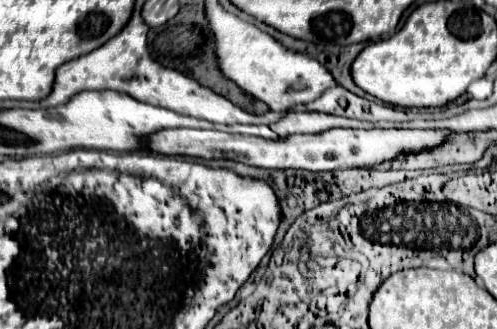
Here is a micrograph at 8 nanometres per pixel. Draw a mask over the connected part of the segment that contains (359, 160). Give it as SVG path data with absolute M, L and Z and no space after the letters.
M333 128L321 134L295 134L281 140L265 140L257 136L243 134L225 134L215 130L163 130L151 136L149 148L153 152L165 156L189 156L203 160L235 160L257 168L267 170L339 170L339 168L355 168L355 166L373 166L385 160L391 160L399 152L411 152L421 148L431 148L435 144L443 144L447 130L349 130L349 128Z

